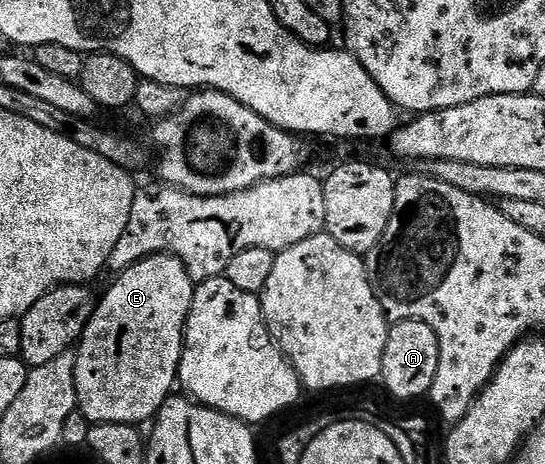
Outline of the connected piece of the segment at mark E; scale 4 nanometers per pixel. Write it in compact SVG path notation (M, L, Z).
M147 255L145 259L139 259L137 263L126 268L117 276L118 279L106 291L106 296L97 300L94 316L88 321L88 325L82 331L82 337L76 347L78 360L76 361L76 393L78 394L77 410L87 419L87 424L95 423L129 423L142 425L142 422L153 420L158 410L171 398L173 387L178 383L178 366L182 360L182 345L186 338L186 318L192 305L195 282L191 279L188 269L174 255Z

